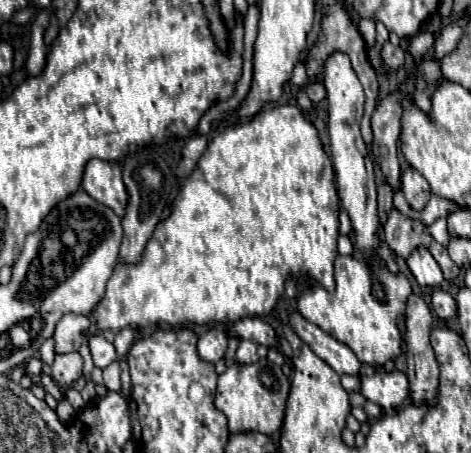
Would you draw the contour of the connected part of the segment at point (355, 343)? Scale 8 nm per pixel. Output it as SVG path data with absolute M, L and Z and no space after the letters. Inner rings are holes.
M337 256L335 260L335 292L327 294L325 288L321 288L315 282L309 282L313 290L307 286L303 288L297 310L313 324L317 324L321 330L337 338L339 342L347 344L361 364L369 366L383 366L387 360L395 360L401 354L401 342L403 336L397 320L404 313L407 298L412 293L412 288L406 276L401 272L391 274L385 266L367 262L359 256ZM373 282L379 282L383 288L385 298L373 296Z

